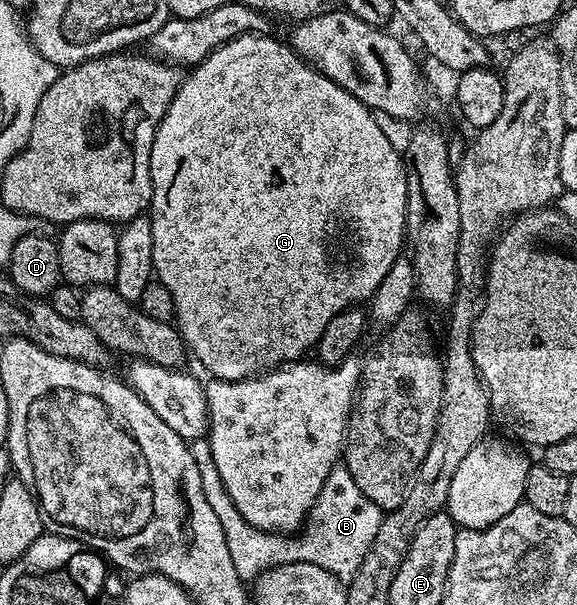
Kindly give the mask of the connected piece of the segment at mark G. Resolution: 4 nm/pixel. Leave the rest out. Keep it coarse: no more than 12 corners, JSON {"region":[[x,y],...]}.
{"region":[[284,41],[151,144],[188,353],[304,359],[407,242],[377,114]]}

